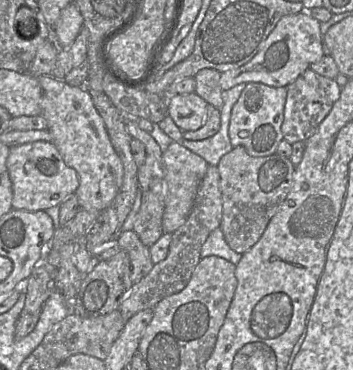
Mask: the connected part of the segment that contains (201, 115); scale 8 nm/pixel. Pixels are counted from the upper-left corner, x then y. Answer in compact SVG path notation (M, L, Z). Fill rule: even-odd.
M197 93L172 95L168 98L168 115L182 131L195 131L207 121L208 103Z

